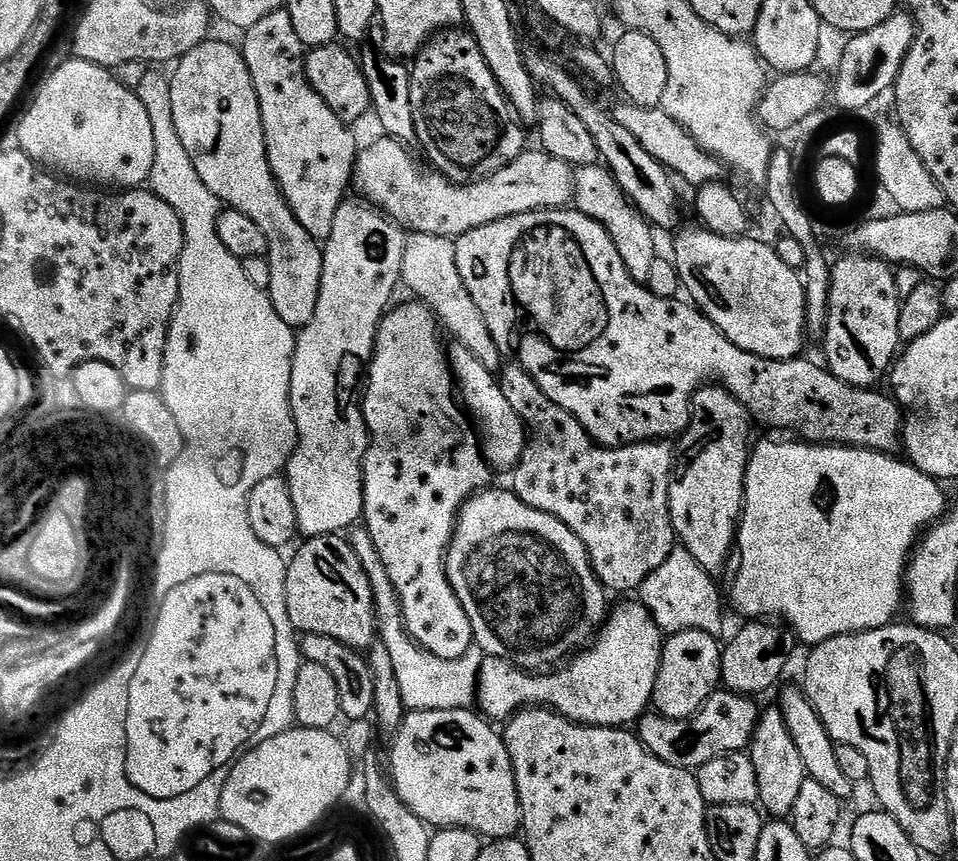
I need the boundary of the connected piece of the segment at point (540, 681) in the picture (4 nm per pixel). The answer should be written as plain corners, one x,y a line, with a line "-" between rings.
639,602
620,604
611,609
603,628
600,629
594,643
587,650
581,650
567,661
568,668
548,670
543,674
526,672
523,668
506,662
502,658
487,657
481,666
480,678
477,682
475,703
479,711
489,721
507,721
522,708
547,706
553,712
573,720
576,724
590,724
597,728
624,728
632,726
640,717
649,711
654,694
654,682
658,682
660,659
664,653
666,636
661,632
658,622

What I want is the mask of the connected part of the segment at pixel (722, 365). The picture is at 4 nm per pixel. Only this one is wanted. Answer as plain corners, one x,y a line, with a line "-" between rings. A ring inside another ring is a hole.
550,208
542,212
527,212
526,214
514,214
510,218
502,218
490,222
486,226
478,226
474,230
470,230
466,234
455,237
456,242
456,257
458,258
458,274
462,274
462,282
466,282
466,290
470,290
470,298
474,298
474,306
478,306
478,310
482,310
482,318
486,318
486,326
490,326
490,334
494,334
494,342
498,342
498,350
505,357
511,358
515,363
520,364
525,368
529,374
534,378
534,382
538,382
538,386
543,390
546,395
558,406
562,406
562,410
566,410
572,417
588,431
589,436
598,444
603,444
605,448
621,448
627,444
641,444
643,440
668,440
683,437
687,432
689,424
692,423
692,396
699,390
705,387
709,382
718,382
719,387
725,388
730,394
734,394
734,398
738,398
746,407
757,425
765,424
768,428
785,428
788,432
797,432
801,441
813,444
843,444
849,448
869,448
875,452
886,452
889,454
896,454
902,448
902,429
904,427
904,417
902,409
899,404
891,395
885,394
883,396
880,390
873,390
871,388
855,388
846,382
842,382
835,376
834,373
829,372
827,367
815,364
812,360
804,360
805,358
797,358
795,360
771,360
770,358
762,358
758,354
750,354
746,350
742,350
738,346
734,346
734,342
730,342
730,338
726,338
722,332
718,330
718,326
714,326
714,322
708,319
703,312
697,310
691,303
685,302
683,299
677,298
675,300
667,300
666,298
658,298
654,295
648,287
640,284
634,278
630,278
630,274
626,270
626,262
622,262
622,254
618,254
618,246
614,246
614,242
610,238
610,234
606,234
606,230
598,222
594,222
586,214
577,212
575,210
565,210
564,208

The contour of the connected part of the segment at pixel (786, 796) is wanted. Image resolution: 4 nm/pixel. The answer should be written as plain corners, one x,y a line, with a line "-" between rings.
765,707
761,711
760,720
756,723
756,733
752,735
750,755
754,774
758,774
759,807
772,818
791,817
794,801
802,790
806,773
802,766
802,757
798,755
798,746
794,746
794,738
790,738
790,730
786,728
779,707

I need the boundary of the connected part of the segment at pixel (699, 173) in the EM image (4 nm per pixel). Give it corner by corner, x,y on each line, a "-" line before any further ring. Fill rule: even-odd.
629,102
621,103
617,108
611,109
612,117
618,122
618,126
626,126
626,130
630,130
630,134
634,134
638,142
642,142
642,150
646,150
646,154
650,154
650,158
654,158
662,167
667,168
669,173
677,177
680,175
686,183
692,184
691,186
725,179
726,166
723,162
702,150
702,146
696,144
695,138
682,125
674,122
674,118
670,118
670,114
666,114
663,108
643,109
642,106

